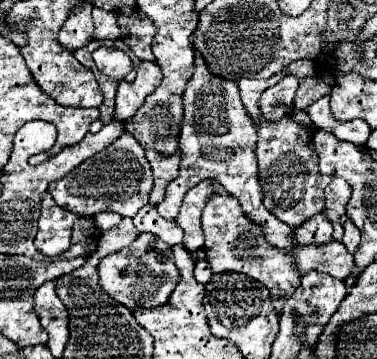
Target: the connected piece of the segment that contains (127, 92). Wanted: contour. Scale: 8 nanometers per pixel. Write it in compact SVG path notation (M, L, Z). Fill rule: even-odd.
M143 60L137 68L137 78L133 82L121 82L117 88L117 108L115 108L115 118L125 122L131 118L139 106L143 106L145 98L153 94L153 90L161 82L161 70L155 62Z

